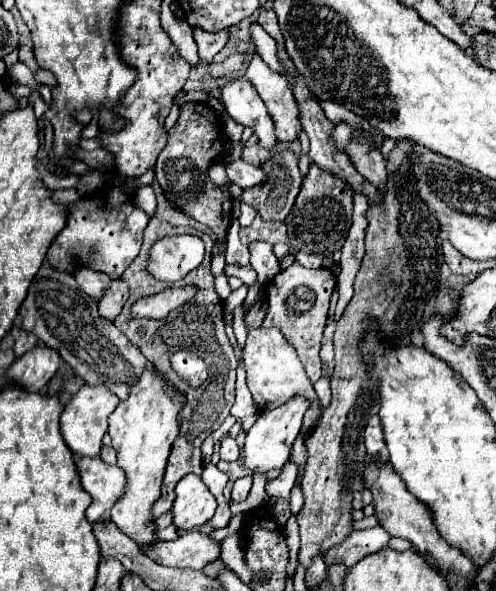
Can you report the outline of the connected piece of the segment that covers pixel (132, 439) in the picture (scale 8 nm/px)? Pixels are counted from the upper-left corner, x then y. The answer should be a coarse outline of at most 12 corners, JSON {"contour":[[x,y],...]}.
{"contour":[[144,370],[110,416],[126,472],[110,520],[140,548],[158,542],[152,504],[184,396]]}

